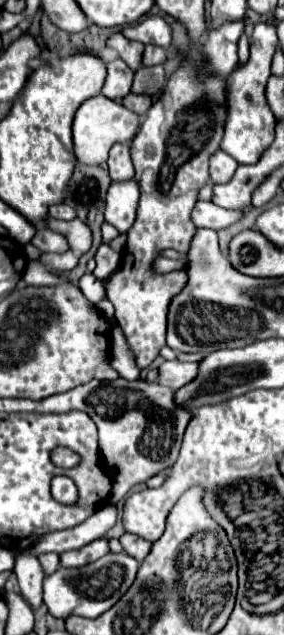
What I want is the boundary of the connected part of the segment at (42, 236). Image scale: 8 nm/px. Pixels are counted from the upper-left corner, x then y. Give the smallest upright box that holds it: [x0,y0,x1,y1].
[32,226,68,252]

